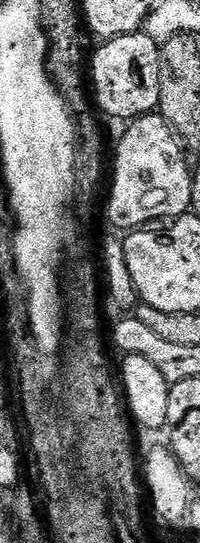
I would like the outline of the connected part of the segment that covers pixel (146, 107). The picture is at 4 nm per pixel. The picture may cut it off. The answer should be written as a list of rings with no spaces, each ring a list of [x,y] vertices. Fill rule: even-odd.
[[[143,30],[132,35],[119,35],[105,39],[101,47],[90,55],[90,87],[96,90],[96,103],[108,115],[131,121],[142,115],[151,115],[159,108],[158,65],[160,43]]]

